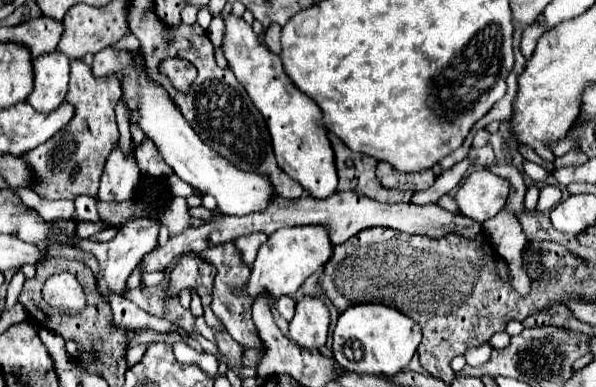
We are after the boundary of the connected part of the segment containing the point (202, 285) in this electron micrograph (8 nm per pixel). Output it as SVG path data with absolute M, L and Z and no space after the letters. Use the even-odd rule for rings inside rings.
M186 254L170 274L170 282L164 288L164 300L170 296L180 296L180 292L188 288L202 298L203 307L209 306L216 273L214 266L202 262L200 258L194 258L192 254Z

